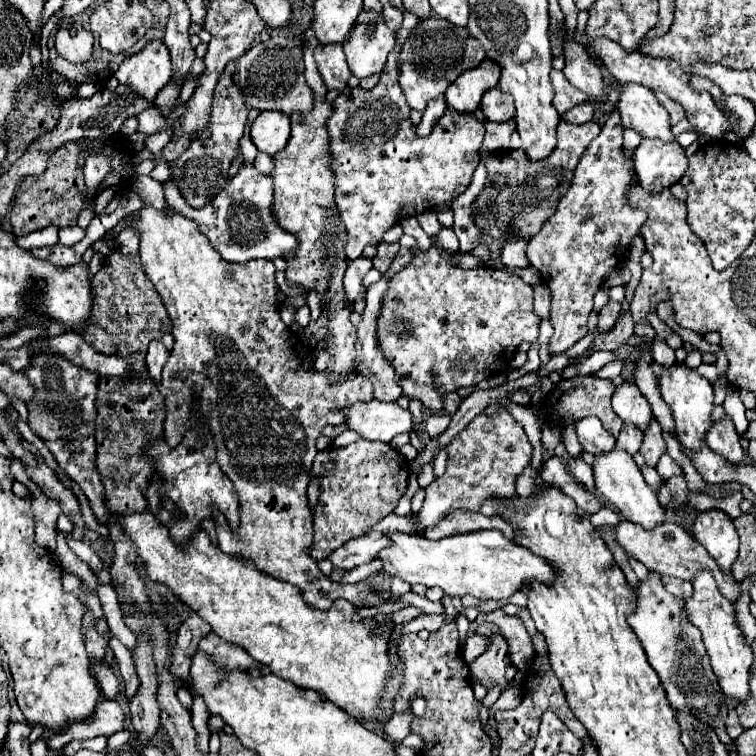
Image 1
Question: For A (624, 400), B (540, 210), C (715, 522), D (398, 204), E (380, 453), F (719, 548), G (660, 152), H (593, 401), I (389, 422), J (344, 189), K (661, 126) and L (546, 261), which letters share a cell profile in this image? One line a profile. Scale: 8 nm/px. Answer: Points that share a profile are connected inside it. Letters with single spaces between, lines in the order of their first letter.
A
B
C F
D J
E
G
H
I
K
L

